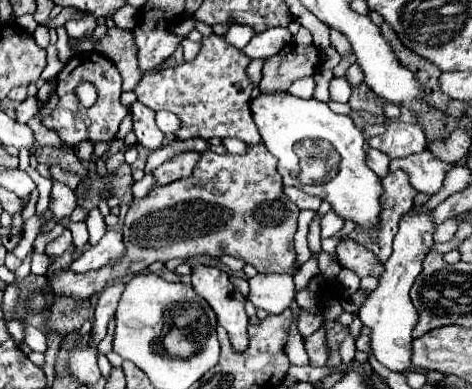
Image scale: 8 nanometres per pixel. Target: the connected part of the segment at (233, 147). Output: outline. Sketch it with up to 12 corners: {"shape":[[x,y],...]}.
{"shape":[[223,139],[223,147],[233,155],[245,153],[241,139]]}

